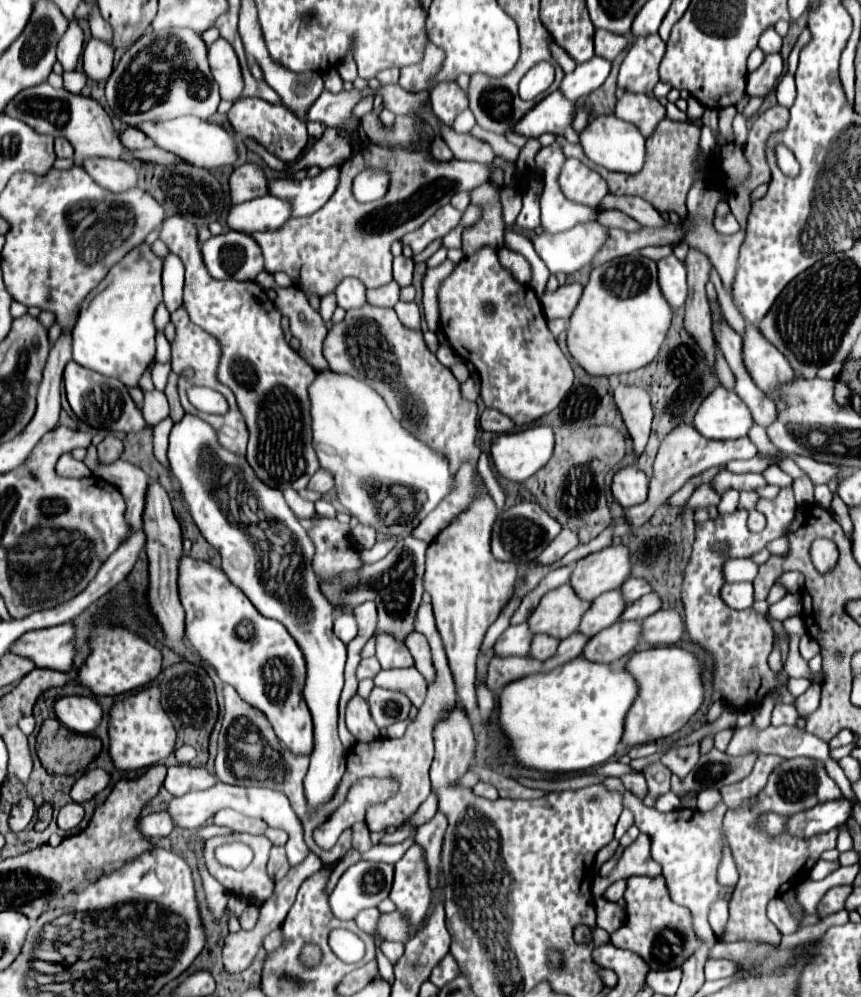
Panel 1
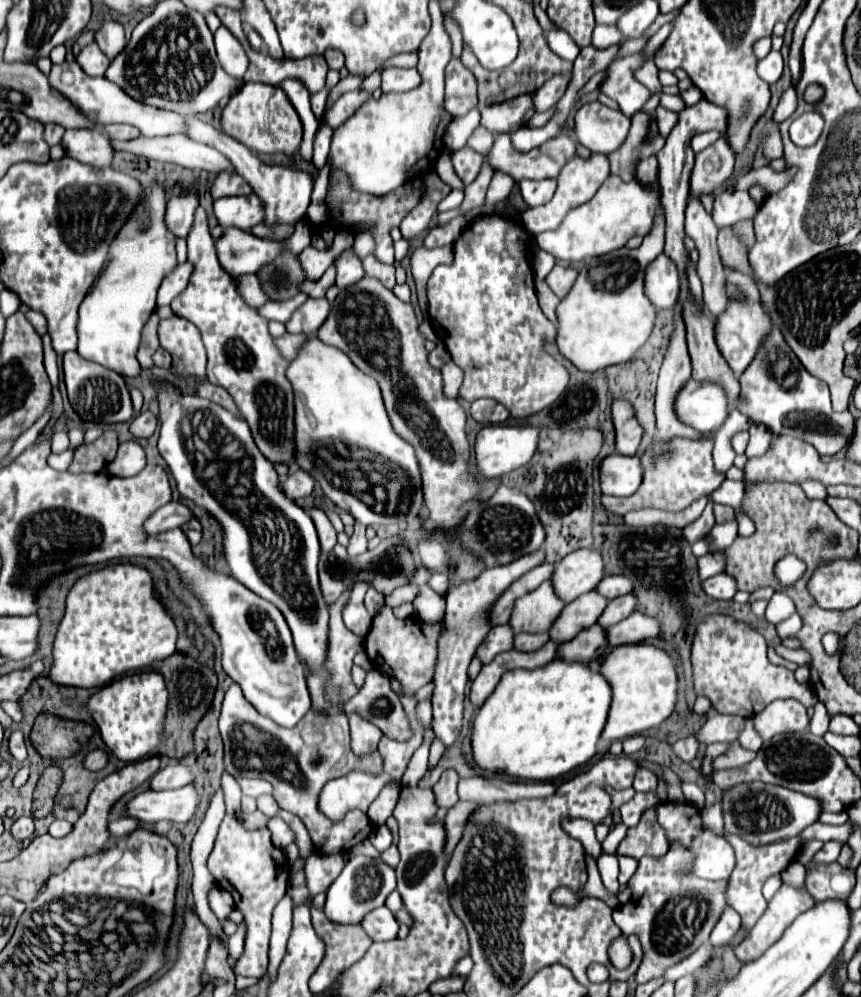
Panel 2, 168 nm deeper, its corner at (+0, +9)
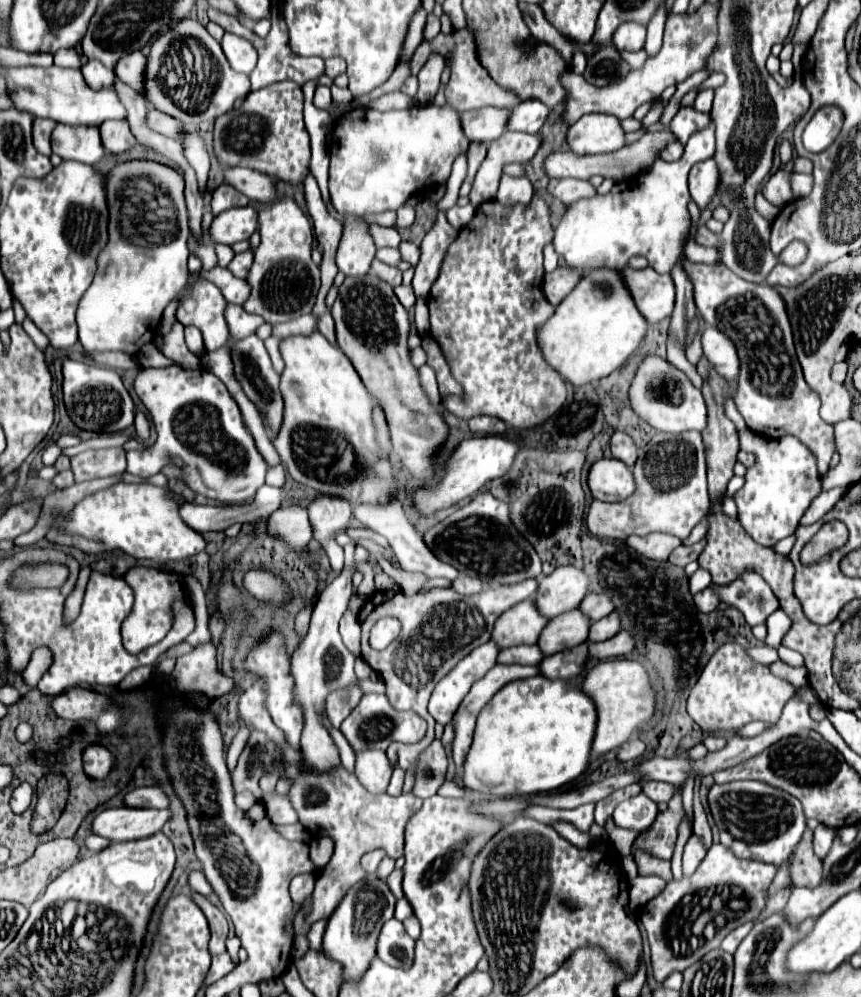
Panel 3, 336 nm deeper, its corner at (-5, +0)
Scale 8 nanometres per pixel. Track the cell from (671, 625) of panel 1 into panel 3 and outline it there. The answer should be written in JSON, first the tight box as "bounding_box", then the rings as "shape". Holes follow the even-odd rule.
{"bounding_box":[588,631,634,661],"shape":[[[620,631],[614,637],[600,641],[600,643],[588,643],[588,657],[606,661],[612,657],[620,657],[634,649],[634,639],[630,639],[628,631]]]}

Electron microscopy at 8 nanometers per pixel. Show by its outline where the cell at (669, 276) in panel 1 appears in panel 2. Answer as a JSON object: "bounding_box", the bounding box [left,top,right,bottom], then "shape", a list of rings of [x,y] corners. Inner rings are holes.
{"bounding_box":[645,254,681,308],"shape":[[[665,254],[657,256],[645,274],[645,288],[645,294],[649,294],[653,306],[673,308],[679,300],[681,290],[681,274],[677,270],[677,264]]]}

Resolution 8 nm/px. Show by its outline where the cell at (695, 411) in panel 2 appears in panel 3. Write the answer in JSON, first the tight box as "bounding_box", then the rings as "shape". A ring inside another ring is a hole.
{"bounding_box":[628,355,706,433],"shape":[[[646,355],[632,379],[630,391],[628,391],[628,405],[630,409],[646,421],[656,431],[664,433],[684,433],[684,431],[702,431],[706,427],[706,405],[702,399],[702,393],[692,385],[692,381],[674,365],[670,365],[664,357],[658,355]],[[664,383],[670,383],[672,391],[664,391],[664,399],[660,397]]]}

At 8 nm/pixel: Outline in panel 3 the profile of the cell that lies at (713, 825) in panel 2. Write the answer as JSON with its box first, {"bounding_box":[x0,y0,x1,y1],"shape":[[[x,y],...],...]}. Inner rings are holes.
{"bounding_box":[640,843,778,981],"shape":[[[718,843],[710,847],[708,855],[704,857],[704,861],[700,863],[700,867],[692,877],[682,877],[680,881],[672,879],[670,883],[666,883],[664,891],[658,897],[650,899],[650,903],[646,903],[646,907],[640,913],[640,923],[648,933],[648,943],[652,951],[652,969],[654,969],[656,981],[664,981],[676,969],[684,971],[686,967],[690,967],[690,963],[696,963],[702,955],[706,955],[706,951],[720,947],[722,939],[730,931],[734,931],[736,927],[748,921],[756,921],[766,907],[768,889],[776,873],[778,873],[778,867],[766,865],[760,861],[738,859]]]}

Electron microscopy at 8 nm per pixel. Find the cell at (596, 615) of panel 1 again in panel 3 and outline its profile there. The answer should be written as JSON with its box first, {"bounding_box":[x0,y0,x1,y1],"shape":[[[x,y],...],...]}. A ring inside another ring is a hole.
{"bounding_box":[538,609,592,655],"shape":[[[574,609],[564,615],[558,615],[546,623],[538,637],[538,647],[544,655],[554,655],[558,651],[576,647],[588,641],[588,629],[592,621],[582,615],[582,611]]]}

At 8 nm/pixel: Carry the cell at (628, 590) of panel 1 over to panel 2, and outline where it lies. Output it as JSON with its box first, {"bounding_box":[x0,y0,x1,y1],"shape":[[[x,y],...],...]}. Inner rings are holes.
{"bounding_box":[597,574,633,600],"shape":[[[621,574],[617,576],[605,576],[599,584],[597,584],[597,592],[605,594],[609,600],[613,598],[619,598],[619,596],[625,596],[633,590],[633,582]]]}

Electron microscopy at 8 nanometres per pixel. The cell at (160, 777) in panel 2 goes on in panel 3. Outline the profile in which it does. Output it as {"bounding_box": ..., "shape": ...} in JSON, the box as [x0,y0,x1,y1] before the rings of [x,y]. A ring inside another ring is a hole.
{"bounding_box":[124,787,168,809],"shape":[[[138,787],[124,795],[126,807],[152,807],[152,809],[166,809],[168,797],[158,787]]]}

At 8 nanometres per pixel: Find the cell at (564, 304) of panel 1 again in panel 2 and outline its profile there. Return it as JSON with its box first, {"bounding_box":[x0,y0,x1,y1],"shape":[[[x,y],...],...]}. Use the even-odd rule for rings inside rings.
{"bounding_box":[545,266,577,300],"shape":[[[555,266],[555,268],[551,270],[551,274],[545,278],[545,282],[549,284],[549,288],[551,288],[561,300],[569,294],[569,290],[571,290],[573,284],[575,284],[575,280],[577,280],[577,270],[575,270],[575,268],[563,268],[563,266]]]}

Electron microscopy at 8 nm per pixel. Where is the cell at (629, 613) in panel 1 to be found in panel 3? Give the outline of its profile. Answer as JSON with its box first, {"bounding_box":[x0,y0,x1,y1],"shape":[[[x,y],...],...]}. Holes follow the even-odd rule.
{"bounding_box":[588,613,620,641],"shape":[[[610,613],[606,617],[602,617],[600,621],[594,621],[590,625],[590,633],[588,633],[588,641],[606,641],[610,637],[614,637],[620,631],[620,619],[618,613]]]}

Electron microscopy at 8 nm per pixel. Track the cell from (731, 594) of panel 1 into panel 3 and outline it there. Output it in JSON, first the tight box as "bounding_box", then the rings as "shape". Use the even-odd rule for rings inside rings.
{"bounding_box":[694,589,720,613],"shape":[[[704,589],[704,591],[700,591],[698,595],[694,595],[694,605],[696,605],[698,611],[702,611],[702,613],[712,613],[712,611],[716,611],[716,609],[718,609],[718,603],[720,603],[720,599],[718,599],[718,595],[714,595],[712,589]]]}

